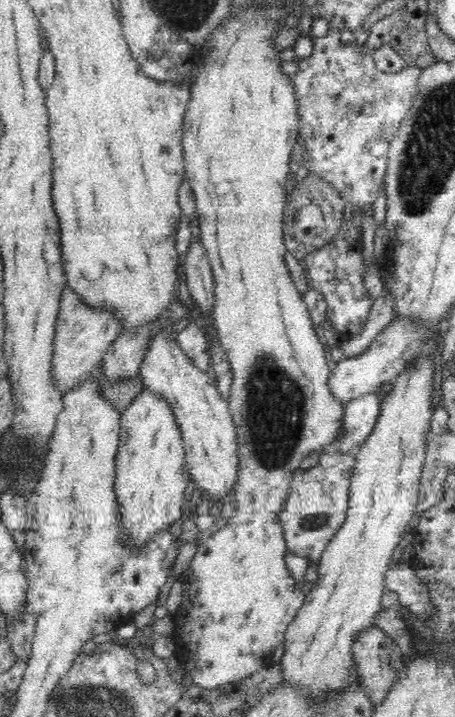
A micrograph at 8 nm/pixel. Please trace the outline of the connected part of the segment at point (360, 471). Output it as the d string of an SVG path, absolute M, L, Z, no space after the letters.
M418 364L392 383L392 392L385 396L382 414L370 436L354 451L357 464L351 487L348 518L341 532L326 548L317 563L318 579L309 585L306 603L298 617L288 628L285 638L285 654L281 659L284 679L292 679L297 685L313 688L314 695L342 684L352 658L350 641L352 635L366 625L372 624L374 616L382 610L383 580L390 566L392 552L406 534L406 526L416 512L419 496L419 480L425 462L427 436L432 412L435 408L436 386L432 385L434 364Z

